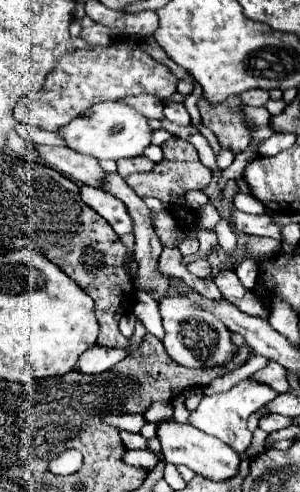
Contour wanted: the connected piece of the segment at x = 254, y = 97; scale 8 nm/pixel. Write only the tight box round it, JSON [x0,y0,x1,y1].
[240,89,270,107]

